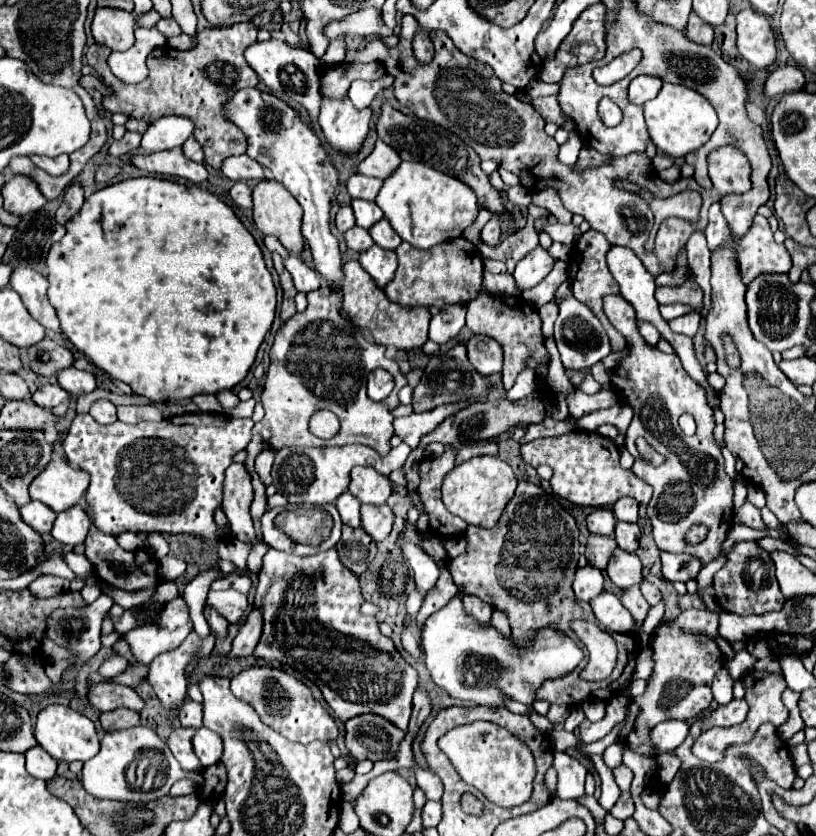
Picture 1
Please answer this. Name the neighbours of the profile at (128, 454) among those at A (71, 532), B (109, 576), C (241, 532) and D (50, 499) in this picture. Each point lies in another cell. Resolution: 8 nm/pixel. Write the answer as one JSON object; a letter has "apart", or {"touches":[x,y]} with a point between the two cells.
{"A":{"touches":[86,512]},"B":{"touches":[101,530]},"C":{"touches":[222,483]},"D":{"touches":[87,473]}}

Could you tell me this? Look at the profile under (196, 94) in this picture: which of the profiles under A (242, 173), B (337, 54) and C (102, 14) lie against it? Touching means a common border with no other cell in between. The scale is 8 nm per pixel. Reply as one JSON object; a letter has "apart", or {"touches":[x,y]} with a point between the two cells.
{"A":{"touches":[229,156]},"B":"apart","C":{"touches":[104,45]}}

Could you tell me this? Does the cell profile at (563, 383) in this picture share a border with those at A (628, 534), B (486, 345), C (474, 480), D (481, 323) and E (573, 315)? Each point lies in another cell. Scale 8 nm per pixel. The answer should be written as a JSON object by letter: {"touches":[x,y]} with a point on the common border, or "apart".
{"A":"apart","B":"apart","C":"apart","D":{"touches":[547,351]},"E":{"touches":[559,353]}}

